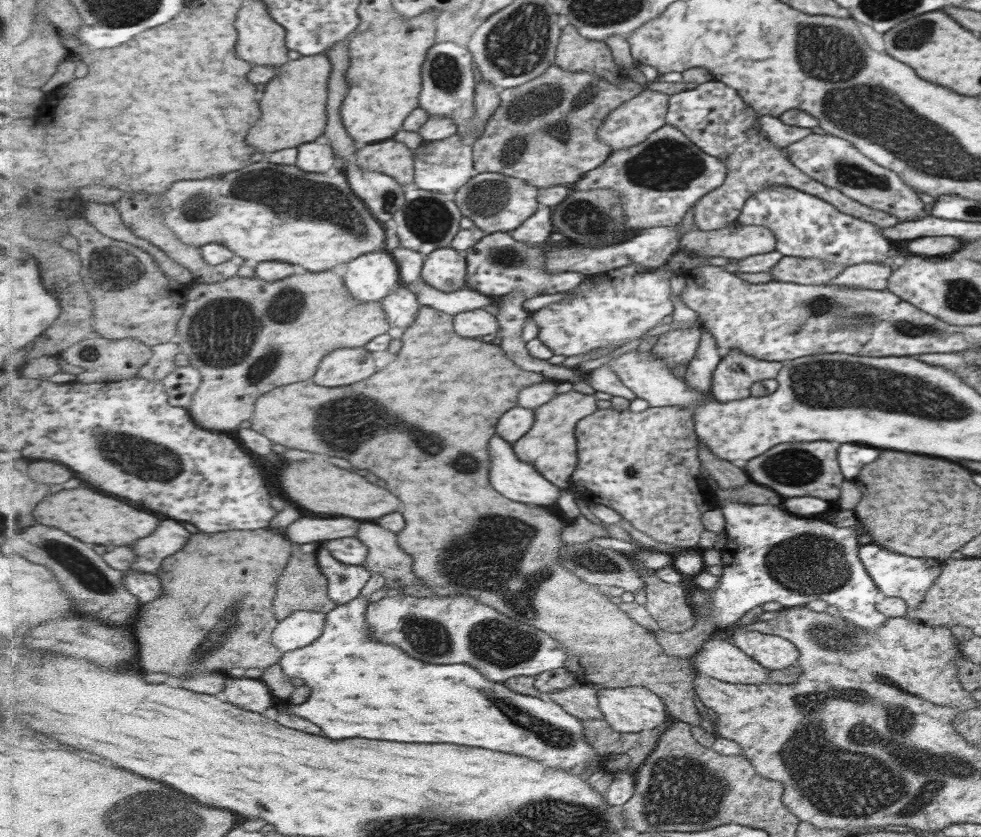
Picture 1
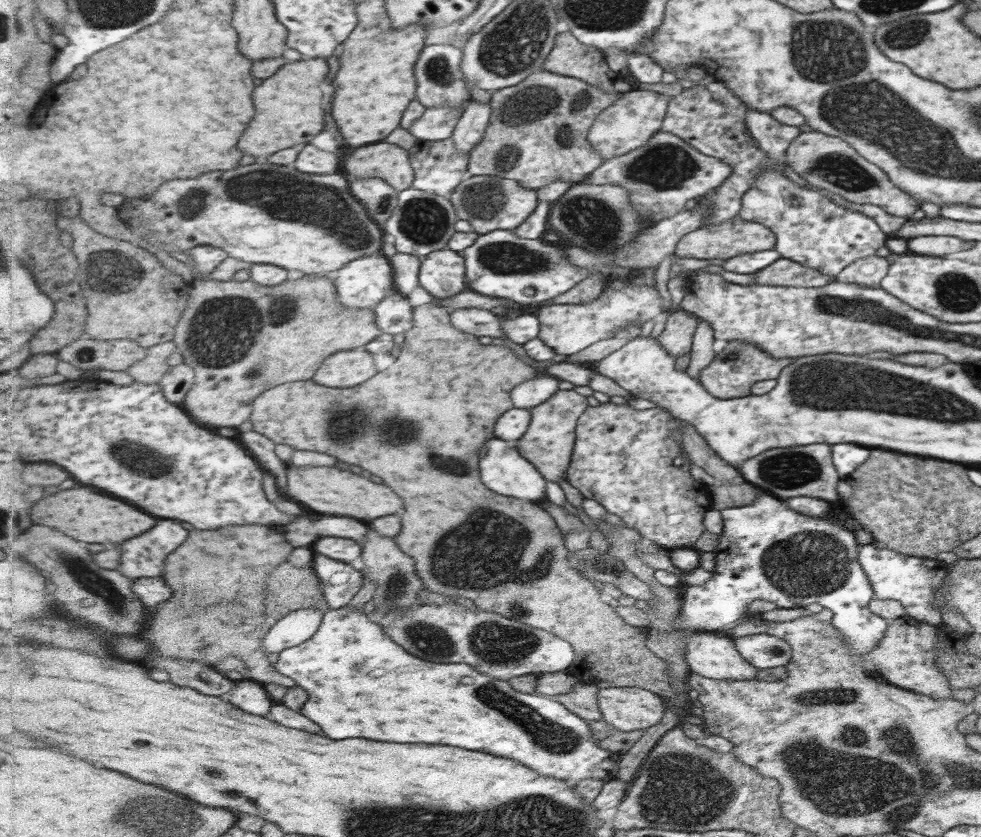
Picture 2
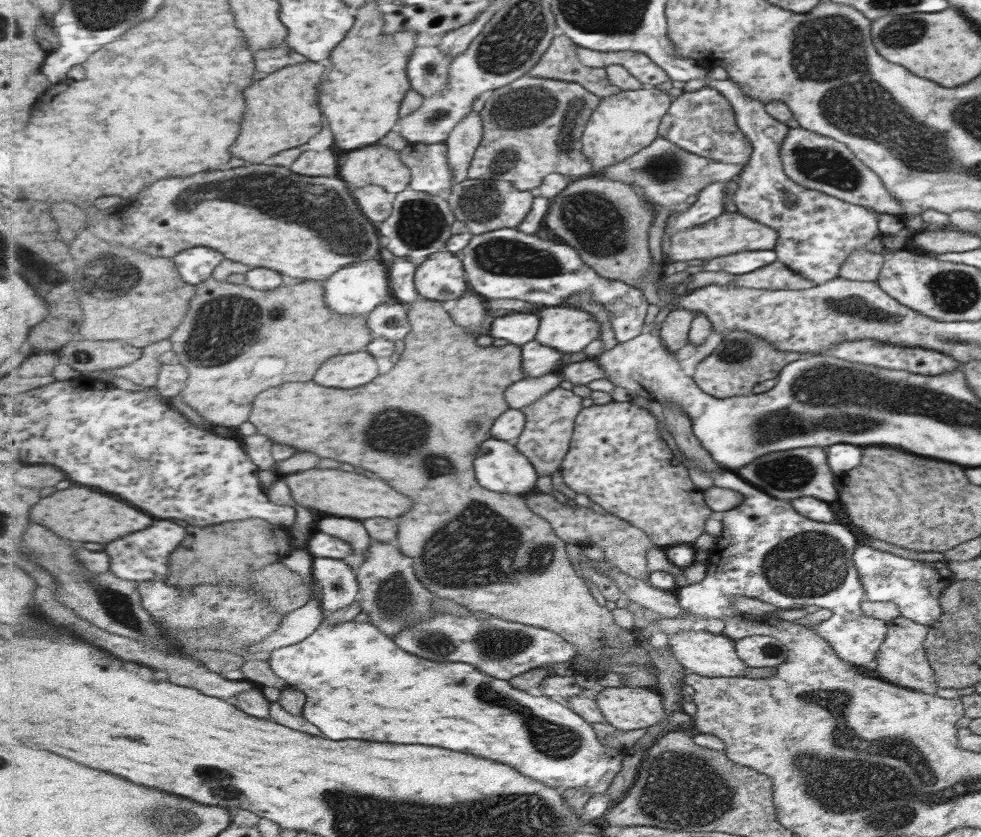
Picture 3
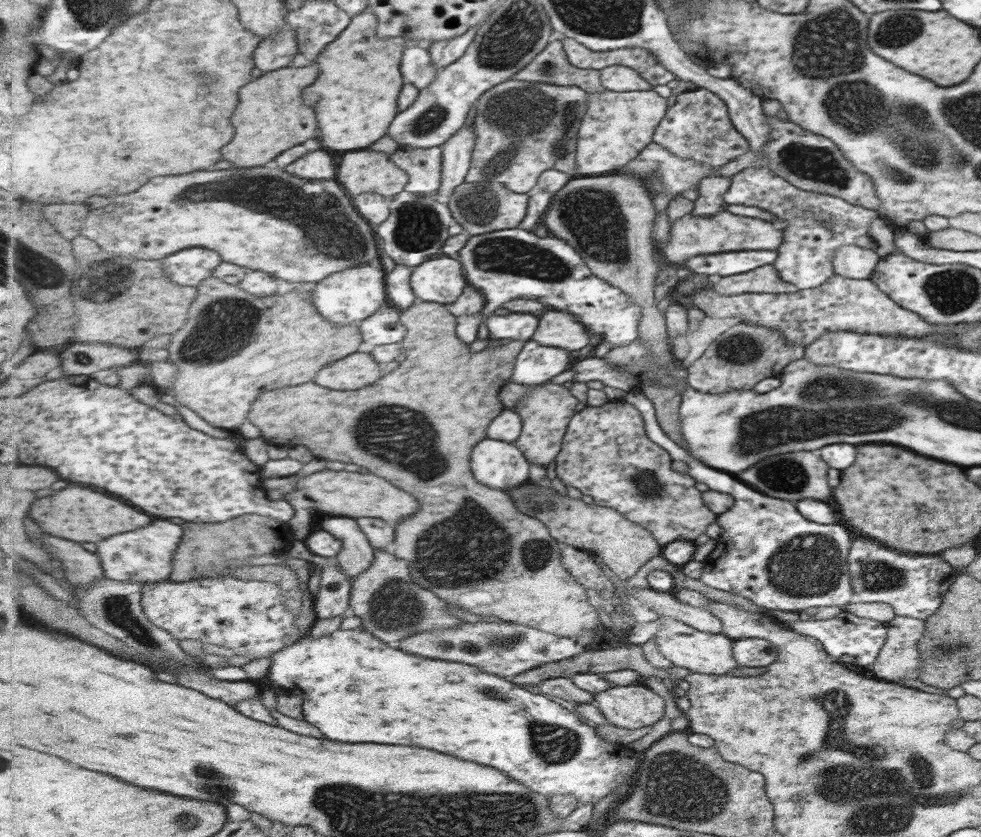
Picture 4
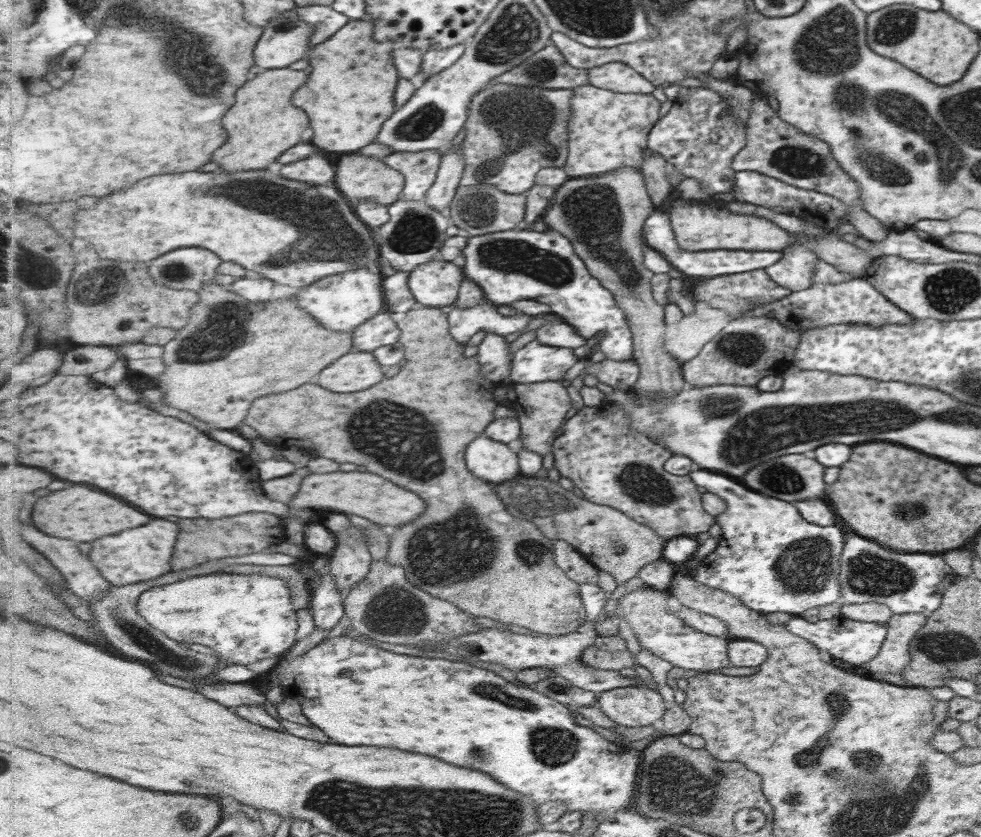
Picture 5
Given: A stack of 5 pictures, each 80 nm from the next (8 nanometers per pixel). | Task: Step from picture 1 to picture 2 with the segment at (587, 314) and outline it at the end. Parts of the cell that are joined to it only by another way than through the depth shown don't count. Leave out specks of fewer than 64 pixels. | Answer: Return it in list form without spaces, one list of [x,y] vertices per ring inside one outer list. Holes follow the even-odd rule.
[[[615,278],[622,282],[631,281],[631,286],[625,286],[621,290],[607,290],[590,303],[584,304],[554,304],[541,306],[538,311],[540,320],[540,333],[538,337],[547,346],[554,348],[557,354],[577,354],[591,344],[607,338],[615,338],[627,334],[628,324],[632,322],[647,322],[657,318],[663,312],[670,310],[665,307],[665,300],[661,297],[659,288],[655,286],[643,286],[633,283],[633,278]]]

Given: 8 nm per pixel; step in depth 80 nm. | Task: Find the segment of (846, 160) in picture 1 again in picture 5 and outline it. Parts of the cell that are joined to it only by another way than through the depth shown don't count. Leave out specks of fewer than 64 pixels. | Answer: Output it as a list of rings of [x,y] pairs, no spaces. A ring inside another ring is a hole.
[[[754,93],[749,118],[745,124],[746,145],[739,150],[731,167],[737,171],[755,171],[781,182],[821,192],[842,203],[859,205],[858,184],[834,160],[830,147],[817,137],[808,135],[788,122],[783,122],[767,105],[765,96]]]

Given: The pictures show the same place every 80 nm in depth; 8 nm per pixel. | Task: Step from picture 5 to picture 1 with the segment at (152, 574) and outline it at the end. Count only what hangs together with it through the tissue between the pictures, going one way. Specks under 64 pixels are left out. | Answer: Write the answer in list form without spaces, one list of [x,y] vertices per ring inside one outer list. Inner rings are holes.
[[[165,520],[159,530],[135,544],[137,562],[135,570],[143,573],[159,574],[161,562],[175,552],[183,550],[187,540],[191,538],[191,532],[181,526],[177,520]]]

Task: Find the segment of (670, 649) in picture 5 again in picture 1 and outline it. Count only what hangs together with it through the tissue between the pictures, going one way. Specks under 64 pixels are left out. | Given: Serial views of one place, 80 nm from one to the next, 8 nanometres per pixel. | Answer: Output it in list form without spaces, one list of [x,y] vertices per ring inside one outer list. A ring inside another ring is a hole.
[[[707,638],[693,654],[697,674],[721,682],[747,685],[768,682],[770,670],[746,655],[730,640]]]

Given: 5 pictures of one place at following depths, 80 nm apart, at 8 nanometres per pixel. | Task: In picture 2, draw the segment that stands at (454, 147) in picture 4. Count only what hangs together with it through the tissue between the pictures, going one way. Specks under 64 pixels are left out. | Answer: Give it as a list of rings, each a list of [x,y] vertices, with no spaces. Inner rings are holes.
[[[491,99],[487,102],[471,101],[469,103],[452,136],[461,154],[470,156],[473,148],[483,140],[492,118],[492,112]]]

